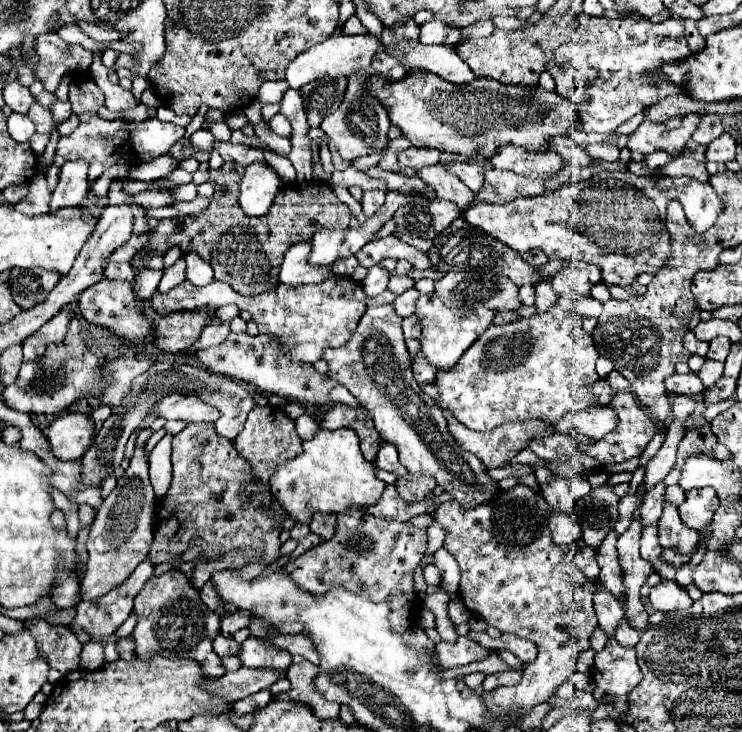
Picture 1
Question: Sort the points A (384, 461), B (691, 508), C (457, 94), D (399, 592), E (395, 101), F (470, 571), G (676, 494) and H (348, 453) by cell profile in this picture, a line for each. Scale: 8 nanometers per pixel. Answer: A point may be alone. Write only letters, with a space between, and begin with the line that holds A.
A
B
C E
D
F
G
H

